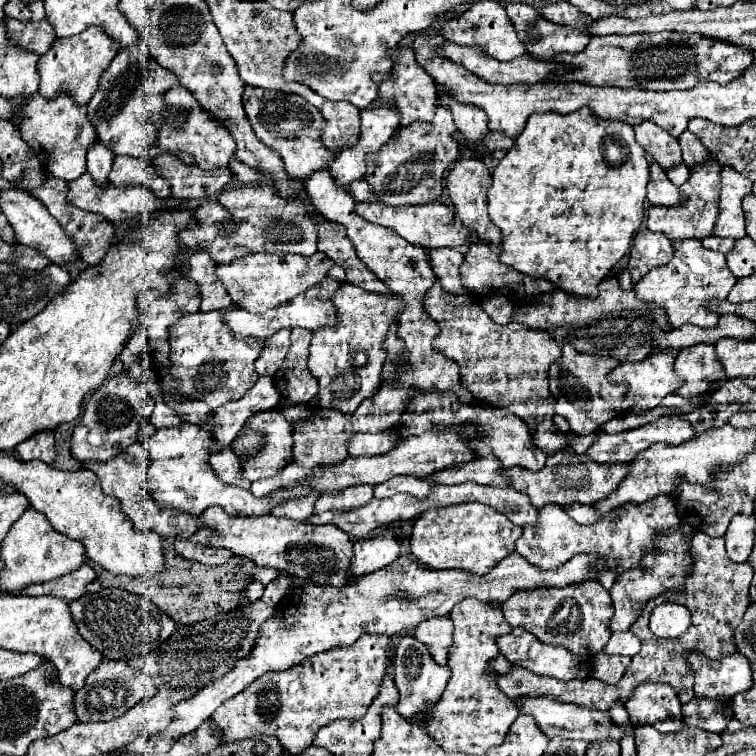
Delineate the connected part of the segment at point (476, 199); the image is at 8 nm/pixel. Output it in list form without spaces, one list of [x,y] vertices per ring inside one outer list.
[[[478,158],[458,160],[446,176],[446,188],[448,188],[450,200],[452,200],[458,216],[462,218],[462,224],[466,228],[474,230],[480,238],[488,240],[494,248],[498,248],[500,246],[500,230],[490,222],[490,218],[486,214],[486,192],[490,186],[492,186],[492,174],[490,174],[488,166]]]

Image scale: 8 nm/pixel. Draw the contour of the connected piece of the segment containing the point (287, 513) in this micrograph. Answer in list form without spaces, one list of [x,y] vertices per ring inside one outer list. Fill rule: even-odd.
[[[308,494],[306,498],[292,498],[290,502],[282,502],[274,506],[274,516],[284,516],[292,520],[306,520],[314,512],[314,502],[318,500],[318,494]]]

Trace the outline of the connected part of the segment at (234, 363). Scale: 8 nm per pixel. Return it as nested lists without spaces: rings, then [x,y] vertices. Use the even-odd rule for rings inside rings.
[[[232,304],[230,308],[222,308],[222,310],[186,314],[170,326],[170,330],[168,330],[168,334],[170,334],[170,370],[174,372],[176,382],[180,386],[162,384],[164,398],[172,396],[176,390],[182,396],[210,402],[212,396],[208,392],[202,392],[202,388],[204,388],[204,384],[216,382],[216,388],[220,388],[220,404],[224,404],[228,400],[240,400],[254,386],[254,382],[258,378],[258,374],[254,370],[254,362],[264,348],[264,340],[260,340],[260,338],[236,340],[232,336],[230,328],[222,322],[222,316],[236,308],[238,306]]]

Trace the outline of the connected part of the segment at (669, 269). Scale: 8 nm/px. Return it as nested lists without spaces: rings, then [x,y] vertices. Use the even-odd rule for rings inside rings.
[[[674,240],[674,258],[670,264],[650,270],[646,278],[642,278],[636,286],[634,292],[638,298],[646,302],[654,302],[658,306],[664,306],[668,310],[668,322],[672,328],[684,326],[684,324],[696,324],[696,326],[716,326],[718,324],[718,314],[710,312],[706,304],[712,298],[726,300],[730,288],[736,284],[734,274],[726,266],[724,254],[706,250],[700,240]]]

